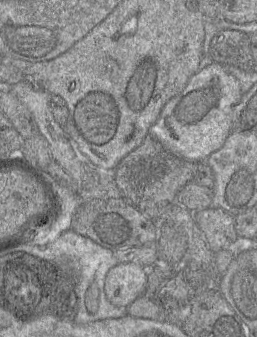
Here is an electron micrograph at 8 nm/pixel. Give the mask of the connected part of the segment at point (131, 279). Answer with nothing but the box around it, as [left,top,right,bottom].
[105,263,149,307]

